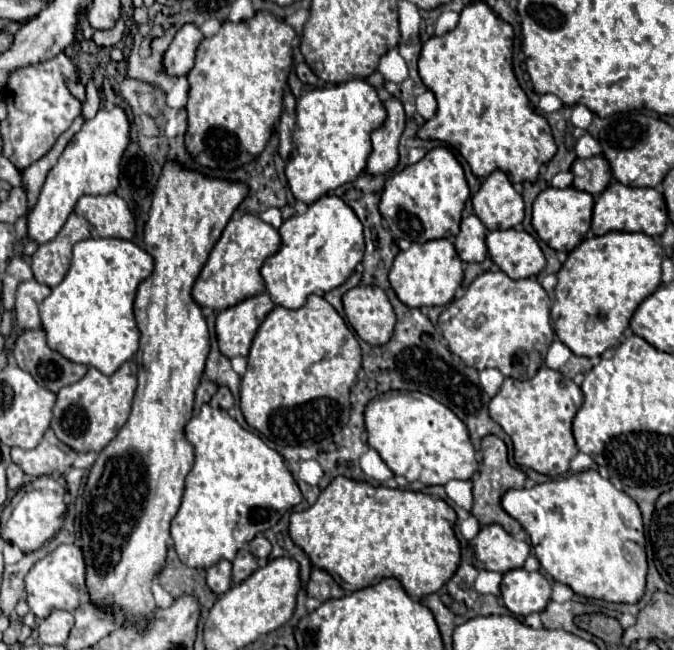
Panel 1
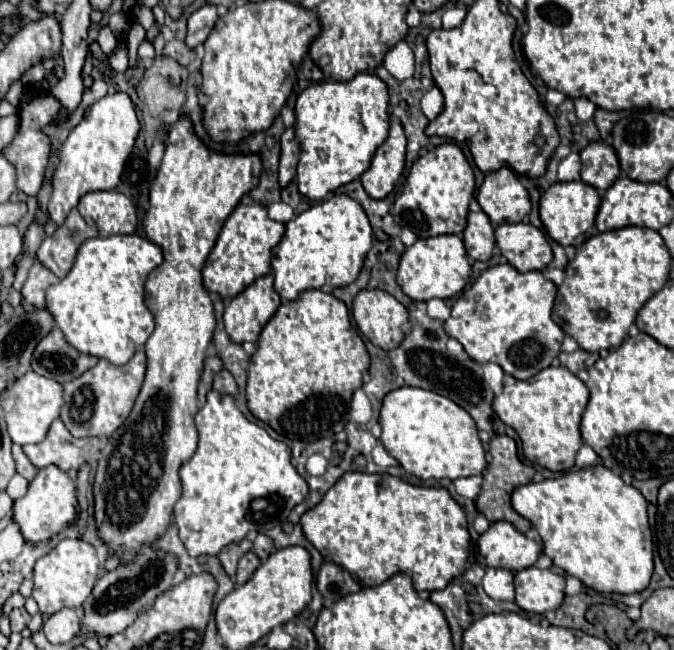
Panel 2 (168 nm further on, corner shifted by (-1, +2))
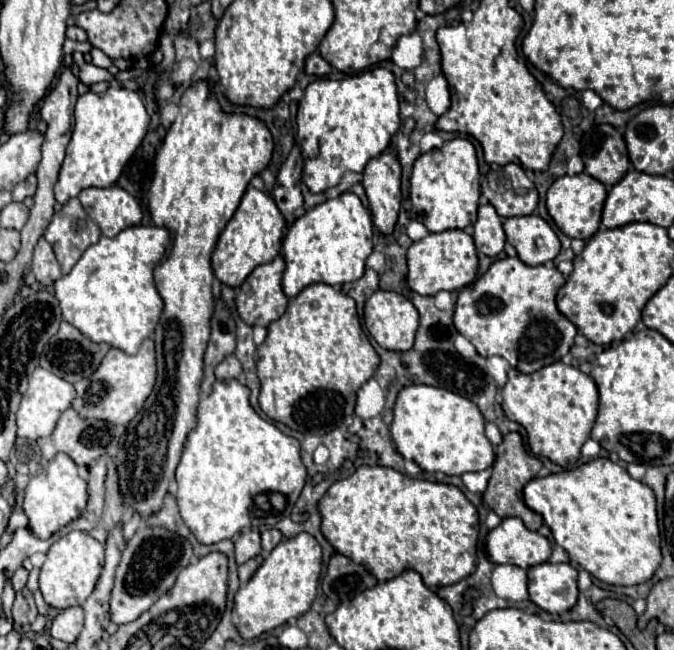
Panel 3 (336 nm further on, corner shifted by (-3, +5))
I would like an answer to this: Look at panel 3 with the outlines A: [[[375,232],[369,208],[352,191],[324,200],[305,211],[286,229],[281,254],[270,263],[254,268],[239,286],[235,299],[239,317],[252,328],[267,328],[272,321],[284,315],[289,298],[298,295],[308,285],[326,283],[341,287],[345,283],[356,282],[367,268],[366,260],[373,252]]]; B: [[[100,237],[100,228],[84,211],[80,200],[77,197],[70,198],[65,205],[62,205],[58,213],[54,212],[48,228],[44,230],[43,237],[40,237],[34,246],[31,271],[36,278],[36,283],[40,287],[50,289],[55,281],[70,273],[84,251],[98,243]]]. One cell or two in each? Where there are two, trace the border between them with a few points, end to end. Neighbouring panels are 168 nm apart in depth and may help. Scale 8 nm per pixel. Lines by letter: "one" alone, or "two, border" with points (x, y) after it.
A: two, border (282, 253), (285, 267), (281, 278), (281, 286), (288, 298)
B: two, border (43, 235), (52, 248), (62, 275)

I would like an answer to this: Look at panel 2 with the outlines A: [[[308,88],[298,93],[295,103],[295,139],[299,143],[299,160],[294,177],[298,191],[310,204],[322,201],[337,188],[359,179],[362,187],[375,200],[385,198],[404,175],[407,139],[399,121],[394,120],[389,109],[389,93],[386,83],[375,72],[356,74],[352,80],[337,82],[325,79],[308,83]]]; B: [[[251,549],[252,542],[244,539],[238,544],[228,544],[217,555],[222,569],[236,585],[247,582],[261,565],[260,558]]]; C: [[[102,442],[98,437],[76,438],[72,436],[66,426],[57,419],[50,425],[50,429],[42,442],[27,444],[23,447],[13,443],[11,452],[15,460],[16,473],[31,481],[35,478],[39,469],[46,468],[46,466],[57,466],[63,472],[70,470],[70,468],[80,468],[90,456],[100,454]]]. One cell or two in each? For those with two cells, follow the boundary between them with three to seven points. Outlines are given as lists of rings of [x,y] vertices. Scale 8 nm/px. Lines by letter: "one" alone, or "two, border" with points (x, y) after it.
A: two, border (392, 118), (386, 137), (377, 146), (369, 165), (359, 178)
B: two, border (250, 551), (246, 551), (238, 559), (234, 579)
C: two, border (22, 447), (23, 454), (38, 469)

